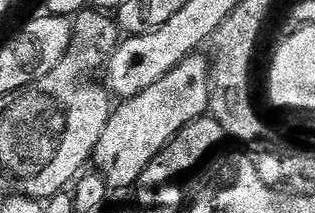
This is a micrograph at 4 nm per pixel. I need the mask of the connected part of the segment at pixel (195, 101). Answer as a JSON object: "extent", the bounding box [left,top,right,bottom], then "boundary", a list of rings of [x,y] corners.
{"extent":[92,53,210,187],"boundary":[[[204,53],[190,54],[187,60],[180,62],[163,80],[155,80],[151,88],[143,88],[133,98],[126,98],[121,106],[110,113],[107,128],[99,136],[99,142],[93,149],[92,161],[96,164],[96,173],[102,174],[110,187],[136,187],[143,176],[147,164],[175,135],[196,118],[202,117],[209,108],[209,64],[210,59]]]}

